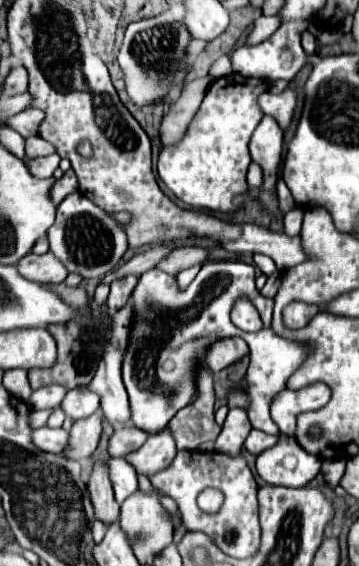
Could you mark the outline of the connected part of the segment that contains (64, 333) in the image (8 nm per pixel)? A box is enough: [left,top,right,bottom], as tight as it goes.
[28,282,110,390]

